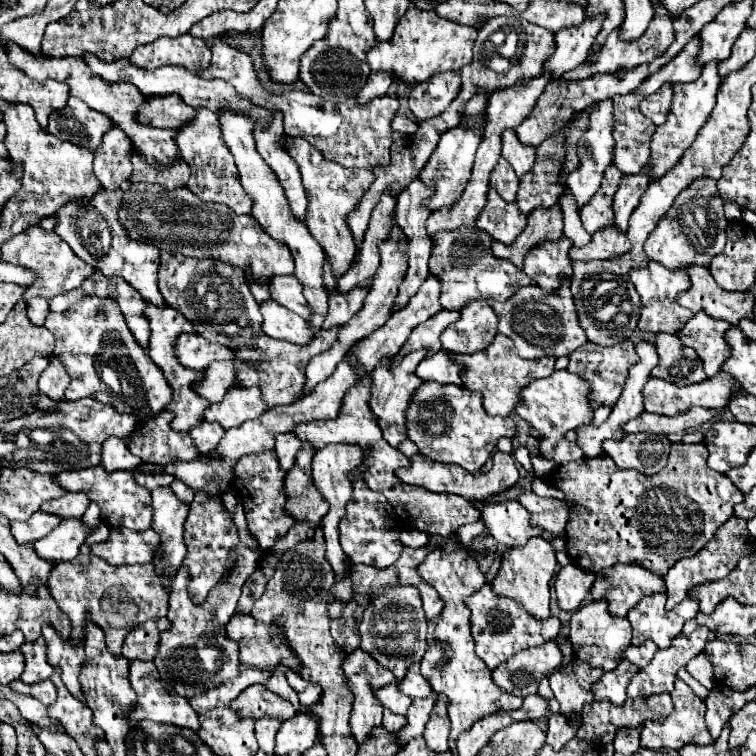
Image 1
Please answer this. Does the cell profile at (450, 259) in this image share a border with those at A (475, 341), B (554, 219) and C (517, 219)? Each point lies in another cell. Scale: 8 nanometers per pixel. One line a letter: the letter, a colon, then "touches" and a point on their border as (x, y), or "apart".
A: touches (472, 299)
B: touches (503, 257)
C: touches (486, 231)

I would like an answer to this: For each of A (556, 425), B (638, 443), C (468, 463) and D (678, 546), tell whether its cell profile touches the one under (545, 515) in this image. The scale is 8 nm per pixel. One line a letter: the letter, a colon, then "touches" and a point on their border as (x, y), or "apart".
A: apart
B: apart
C: apart
D: touches (568, 516)

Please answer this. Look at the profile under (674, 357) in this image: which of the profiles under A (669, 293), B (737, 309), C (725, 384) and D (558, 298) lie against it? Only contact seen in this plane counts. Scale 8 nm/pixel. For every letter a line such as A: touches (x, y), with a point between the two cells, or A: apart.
A: touches (665, 332)
B: apart
C: touches (675, 383)
D: apart

